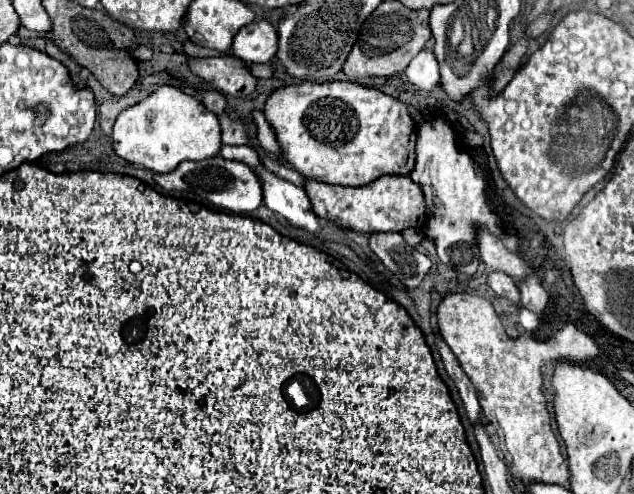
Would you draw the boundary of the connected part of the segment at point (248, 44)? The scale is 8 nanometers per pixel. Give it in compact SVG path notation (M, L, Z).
M256 20L240 34L236 34L232 42L232 54L248 64L264 64L276 56L276 30L268 20Z

